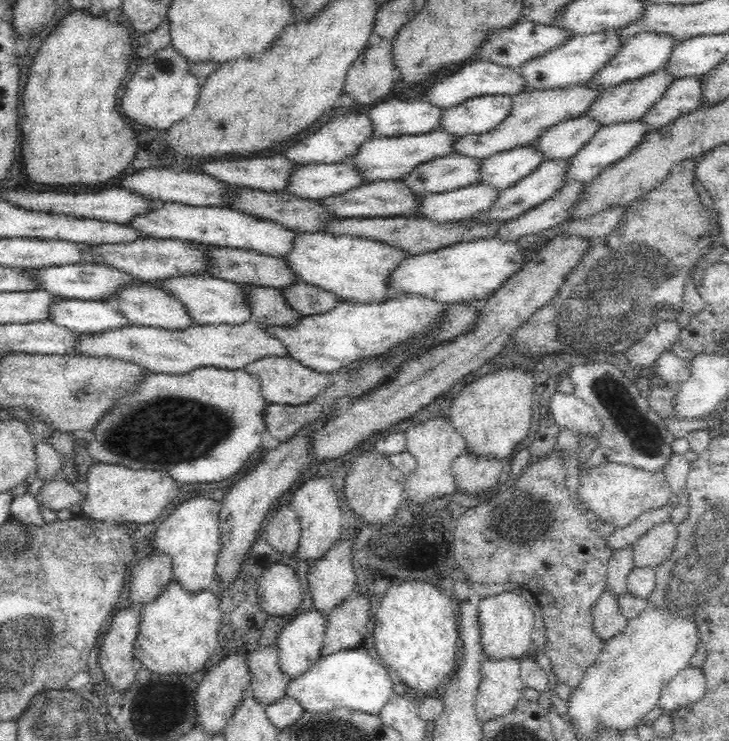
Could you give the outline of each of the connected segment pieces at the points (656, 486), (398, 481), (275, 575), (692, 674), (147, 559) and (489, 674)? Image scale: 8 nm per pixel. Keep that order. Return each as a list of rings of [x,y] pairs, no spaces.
[[[604,463],[581,472],[576,494],[586,510],[595,512],[600,523],[611,527],[626,526],[640,514],[667,504],[672,493],[670,485],[665,481],[663,472],[652,474],[633,466]]]
[[[371,451],[362,452],[349,466],[344,484],[344,500],[364,524],[388,524],[396,518],[398,507],[403,503],[404,482],[407,476],[392,466],[387,457]]]
[[[274,563],[261,574],[256,601],[266,616],[294,617],[302,598],[300,579],[289,566]]]
[[[688,665],[664,686],[657,706],[664,710],[664,714],[675,713],[691,703],[700,701],[705,689],[706,681],[702,669]]]
[[[149,550],[148,556],[137,558],[130,573],[129,601],[147,605],[156,600],[164,587],[172,581],[171,560],[164,553]]]
[[[484,659],[481,662],[479,692],[475,699],[475,716],[477,720],[484,723],[510,713],[516,707],[516,704],[523,699],[525,687],[521,679],[519,659]]]

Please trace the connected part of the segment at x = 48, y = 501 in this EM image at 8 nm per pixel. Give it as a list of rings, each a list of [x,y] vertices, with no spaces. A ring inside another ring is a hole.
[[[52,479],[46,481],[40,492],[35,494],[36,502],[40,506],[46,506],[54,512],[60,512],[64,508],[69,508],[80,500],[80,492],[74,488],[72,482],[65,479]]]

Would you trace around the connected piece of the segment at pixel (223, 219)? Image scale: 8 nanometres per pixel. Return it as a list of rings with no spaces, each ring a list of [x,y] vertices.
[[[164,202],[150,214],[138,215],[136,220],[126,223],[134,229],[144,231],[154,239],[177,239],[194,244],[223,249],[248,250],[274,258],[288,258],[294,252],[298,232],[269,219],[258,219],[257,215],[226,207],[199,207],[177,202]]]

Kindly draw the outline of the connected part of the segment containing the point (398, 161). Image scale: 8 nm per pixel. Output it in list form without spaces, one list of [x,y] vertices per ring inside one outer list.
[[[441,127],[423,135],[374,137],[364,142],[350,160],[344,159],[343,162],[351,161],[355,166],[361,166],[361,170],[365,171],[365,177],[370,181],[400,180],[419,164],[452,154],[453,146],[460,137],[446,132],[445,128]]]

